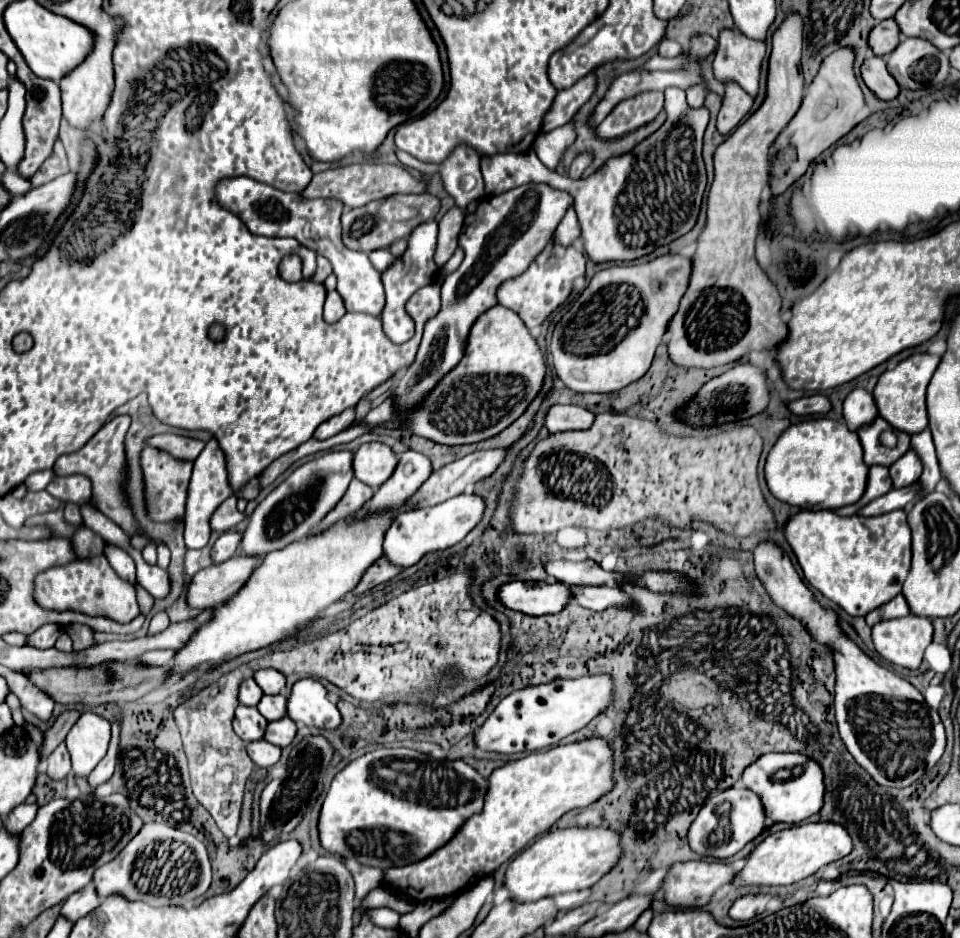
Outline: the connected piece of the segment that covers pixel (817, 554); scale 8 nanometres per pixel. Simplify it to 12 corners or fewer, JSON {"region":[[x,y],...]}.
{"region":[[804,510],[784,532],[810,586],[866,616],[902,592],[904,510]]}

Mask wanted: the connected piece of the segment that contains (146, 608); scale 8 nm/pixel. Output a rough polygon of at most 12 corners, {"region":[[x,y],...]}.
{"region":[[136,582],[140,614],[148,614],[154,598]]}

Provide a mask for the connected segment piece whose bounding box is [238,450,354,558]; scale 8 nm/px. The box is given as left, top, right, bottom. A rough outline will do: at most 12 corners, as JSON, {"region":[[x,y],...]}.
{"region":[[352,452],[302,464],[252,512],[238,554],[306,538],[340,502]]}

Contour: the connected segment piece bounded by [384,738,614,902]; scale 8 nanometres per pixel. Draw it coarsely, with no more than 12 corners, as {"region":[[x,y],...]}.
{"region":[[604,738],[492,772],[482,814],[386,870],[416,902],[490,876],[614,788]]}

